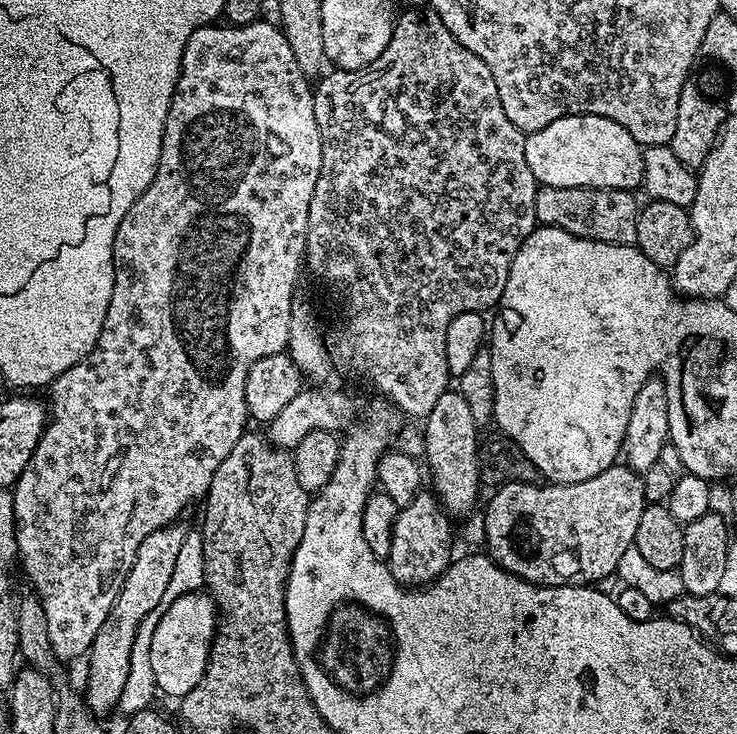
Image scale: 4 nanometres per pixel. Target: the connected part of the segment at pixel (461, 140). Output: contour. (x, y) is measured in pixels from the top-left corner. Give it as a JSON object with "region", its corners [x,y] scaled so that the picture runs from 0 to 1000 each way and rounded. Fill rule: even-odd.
{"region":[[[573,8],[573,11],[559,11],[555,16],[541,18],[540,26],[532,34],[532,50],[526,60],[520,61],[503,78],[501,86],[495,93],[487,93],[479,98],[469,98],[465,95],[450,95],[438,105],[427,116],[423,132],[426,134],[426,161],[431,161],[431,177],[437,188],[437,232],[434,233],[434,248],[431,252],[431,277],[426,286],[418,294],[418,322],[412,326],[412,350],[410,353],[410,386],[406,388],[404,396],[400,399],[396,411],[396,437],[393,439],[393,460],[391,462],[389,478],[396,486],[396,492],[402,499],[411,501],[478,501],[484,510],[494,510],[494,507],[505,507],[499,510],[536,510],[535,516],[540,519],[544,530],[560,546],[569,548],[571,552],[592,553],[598,549],[597,545],[607,534],[608,527],[615,527],[616,514],[611,499],[605,499],[605,448],[616,439],[616,433],[621,433],[628,425],[654,425],[661,426],[662,420],[672,421],[677,416],[684,391],[687,390],[687,379],[692,362],[697,357],[697,346],[703,346],[703,341],[708,335],[708,330],[720,319],[727,309],[730,301],[727,298],[727,259],[729,249],[725,237],[719,232],[719,226],[714,226],[714,199],[711,198],[714,185],[712,181],[703,177],[703,172],[697,172],[697,166],[692,166],[692,161],[687,161],[687,150],[681,150],[681,134],[676,134],[676,117],[670,117],[670,101],[665,101],[665,95],[659,90],[659,84],[654,84],[654,79],[649,79],[638,68],[632,68],[632,63],[627,63],[621,57],[621,52],[616,52],[616,46],[611,46],[611,41],[605,41],[605,30],[600,30],[600,25],[592,18],[590,12],[582,8]],[[479,240],[510,240],[510,251],[516,251],[516,267],[521,267],[521,272],[516,272],[516,283],[510,283],[510,289],[516,289],[516,332],[521,332],[521,327],[526,327],[526,332],[521,332],[521,343],[516,343],[516,349],[521,349],[521,354],[516,354],[516,360],[521,360],[521,376],[526,376],[526,381],[532,381],[532,387],[526,387],[526,392],[521,392],[521,409],[526,409],[526,414],[486,414],[486,409],[478,409],[478,395],[469,381],[459,381],[456,373],[450,368],[456,368],[456,360],[461,354],[461,349],[475,349],[467,335],[464,335],[464,324],[469,324],[475,319],[478,311],[478,289],[472,286],[475,278],[480,275],[480,243]]]}

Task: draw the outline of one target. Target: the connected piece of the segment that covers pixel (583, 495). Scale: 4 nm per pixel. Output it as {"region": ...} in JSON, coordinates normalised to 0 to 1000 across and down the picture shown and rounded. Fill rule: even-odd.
{"region":[[[829,635],[821,643],[811,646],[811,651],[795,651],[795,657],[779,657],[777,659],[750,659],[748,657],[712,657],[710,654],[693,654],[688,659],[678,661],[666,672],[662,681],[662,693],[657,698],[657,736],[662,740],[661,756],[668,764],[692,785],[701,785],[706,790],[715,790],[719,796],[734,798],[758,798],[773,796],[777,798],[803,798],[809,790],[820,790],[825,783],[830,785],[836,778],[844,755],[863,740],[863,723],[866,722],[866,706],[871,706],[871,695],[877,691],[874,669],[868,649],[851,635]]]}

